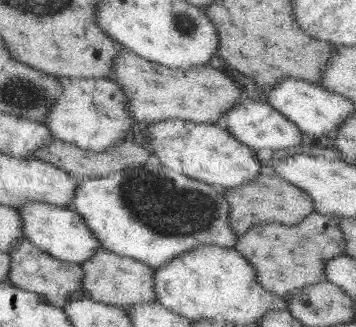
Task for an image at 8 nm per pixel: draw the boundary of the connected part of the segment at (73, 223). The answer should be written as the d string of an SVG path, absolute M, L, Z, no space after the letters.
M25 202L22 207L16 209L16 212L19 212L20 220L23 221L24 238L45 253L51 253L60 260L80 265L81 262L91 259L100 248L103 248L83 217L70 209L47 202Z

